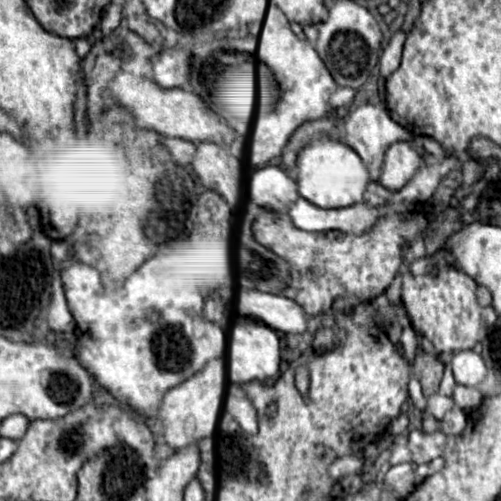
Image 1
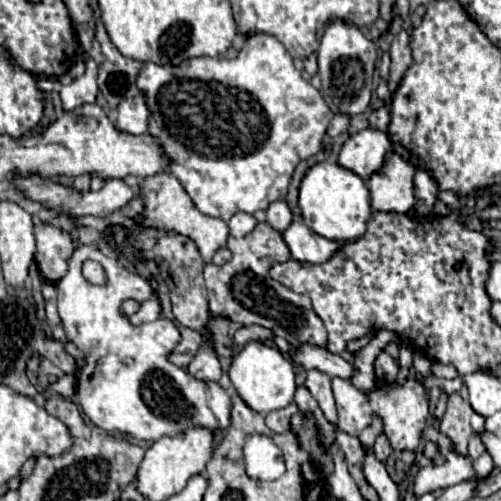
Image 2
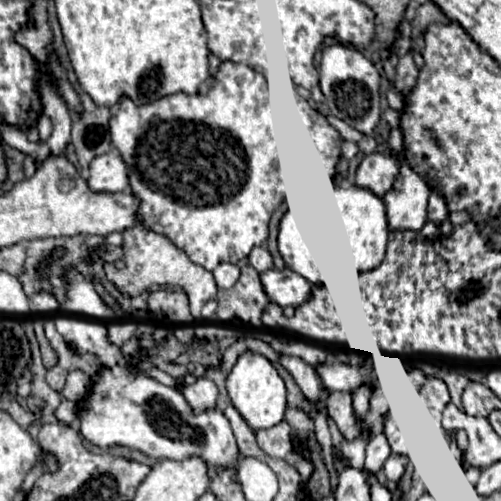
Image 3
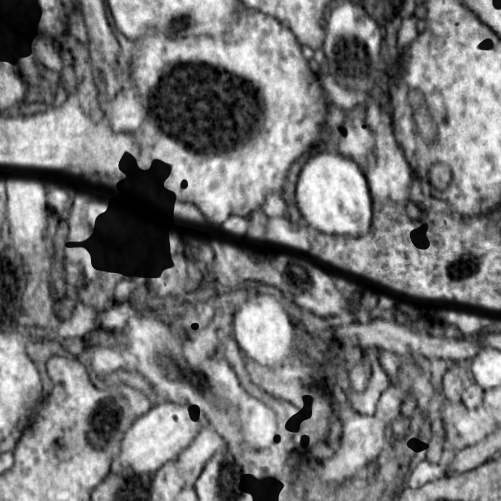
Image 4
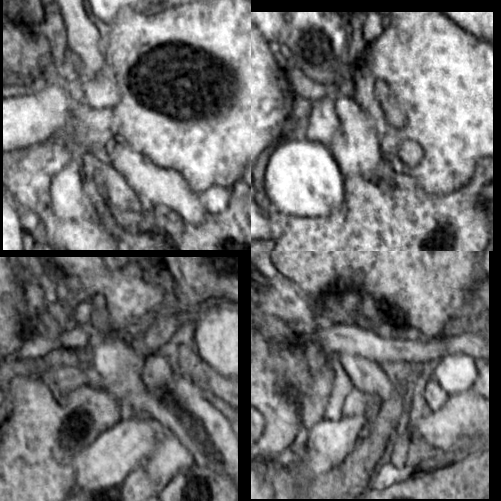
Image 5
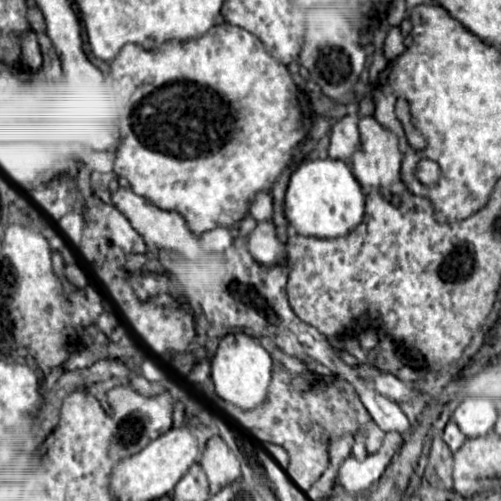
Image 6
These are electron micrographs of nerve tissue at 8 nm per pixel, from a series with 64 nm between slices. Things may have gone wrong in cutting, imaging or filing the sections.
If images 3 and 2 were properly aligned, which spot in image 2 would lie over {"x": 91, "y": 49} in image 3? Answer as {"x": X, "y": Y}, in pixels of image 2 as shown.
{"x": 117, "y": 3}

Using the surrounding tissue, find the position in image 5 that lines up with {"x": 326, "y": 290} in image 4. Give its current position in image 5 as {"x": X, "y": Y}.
{"x": 288, "y": 297}

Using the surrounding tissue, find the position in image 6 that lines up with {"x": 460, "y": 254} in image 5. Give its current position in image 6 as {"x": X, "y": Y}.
{"x": 480, "y": 293}

